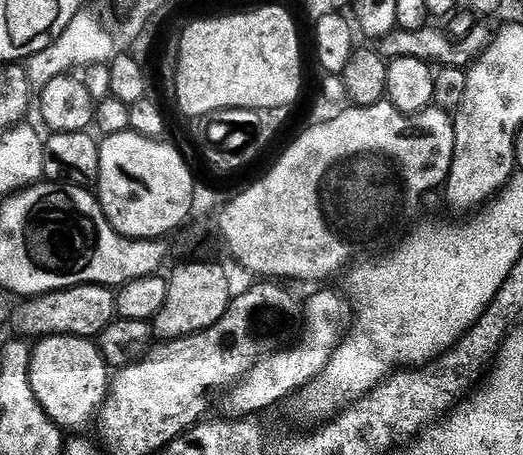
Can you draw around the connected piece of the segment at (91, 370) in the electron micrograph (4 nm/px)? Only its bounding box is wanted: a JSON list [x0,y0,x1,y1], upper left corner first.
[29,337,112,431]

